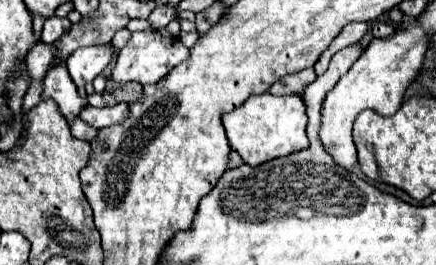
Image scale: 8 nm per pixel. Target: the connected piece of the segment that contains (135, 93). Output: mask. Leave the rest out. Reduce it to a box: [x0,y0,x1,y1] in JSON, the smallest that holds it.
[103,42,141,102]

